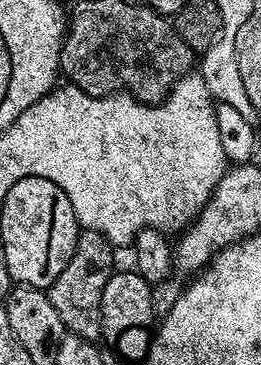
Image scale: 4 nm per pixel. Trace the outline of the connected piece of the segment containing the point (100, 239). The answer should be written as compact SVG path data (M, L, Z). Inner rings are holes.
M83 229L79 235L79 242L73 251L73 259L57 275L57 279L46 290L49 303L61 315L61 323L67 333L73 333L86 341L98 342L103 335L101 327L101 291L105 291L105 283L109 283L112 273L116 272L115 253L110 241L97 231Z

